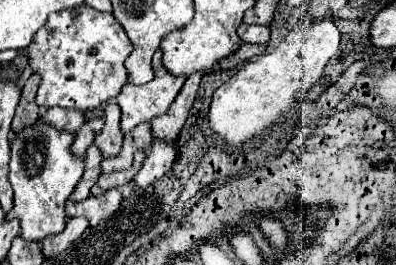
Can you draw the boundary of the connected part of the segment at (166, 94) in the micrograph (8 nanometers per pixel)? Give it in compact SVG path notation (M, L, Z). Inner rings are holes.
M162 51L154 53L154 79L146 85L126 83L116 97L116 103L122 109L120 125L122 133L130 133L138 123L150 121L156 115L166 113L178 91L182 89L186 77L170 75L162 65Z

